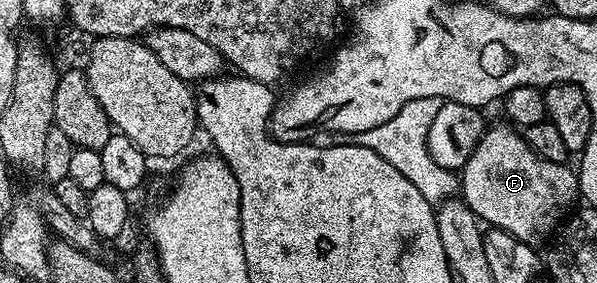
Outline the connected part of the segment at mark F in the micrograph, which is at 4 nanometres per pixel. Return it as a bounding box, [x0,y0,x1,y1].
[462,124,578,246]

